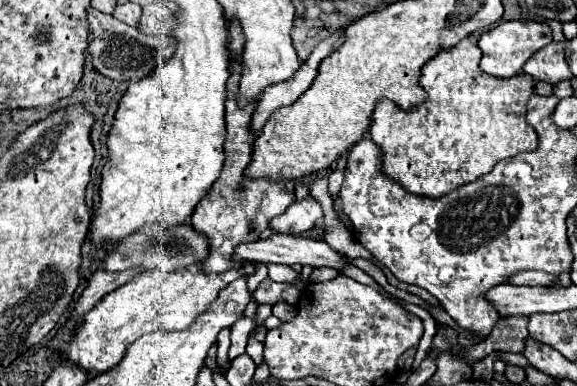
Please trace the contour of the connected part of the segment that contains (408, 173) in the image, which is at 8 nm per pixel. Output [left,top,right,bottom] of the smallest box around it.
[369,39,537,199]

